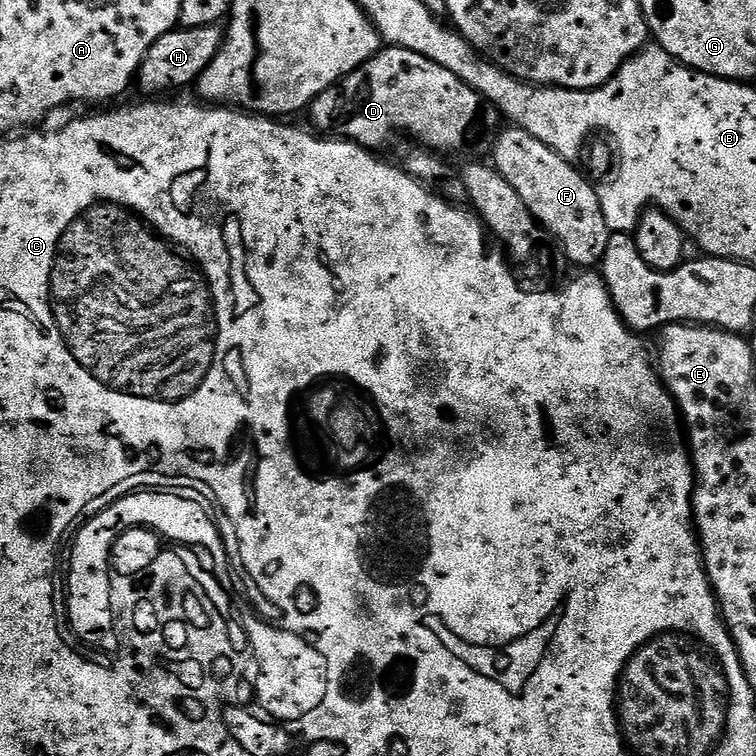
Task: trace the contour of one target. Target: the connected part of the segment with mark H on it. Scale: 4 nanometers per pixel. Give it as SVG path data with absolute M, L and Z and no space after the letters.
M211 24L210 26L198 26L197 28L175 27L171 32L162 34L150 46L146 58L140 63L138 73L138 84L145 92L145 97L160 98L165 94L172 94L175 88L184 88L195 85L200 79L200 75L214 62L218 50L224 41L224 28L220 24Z

